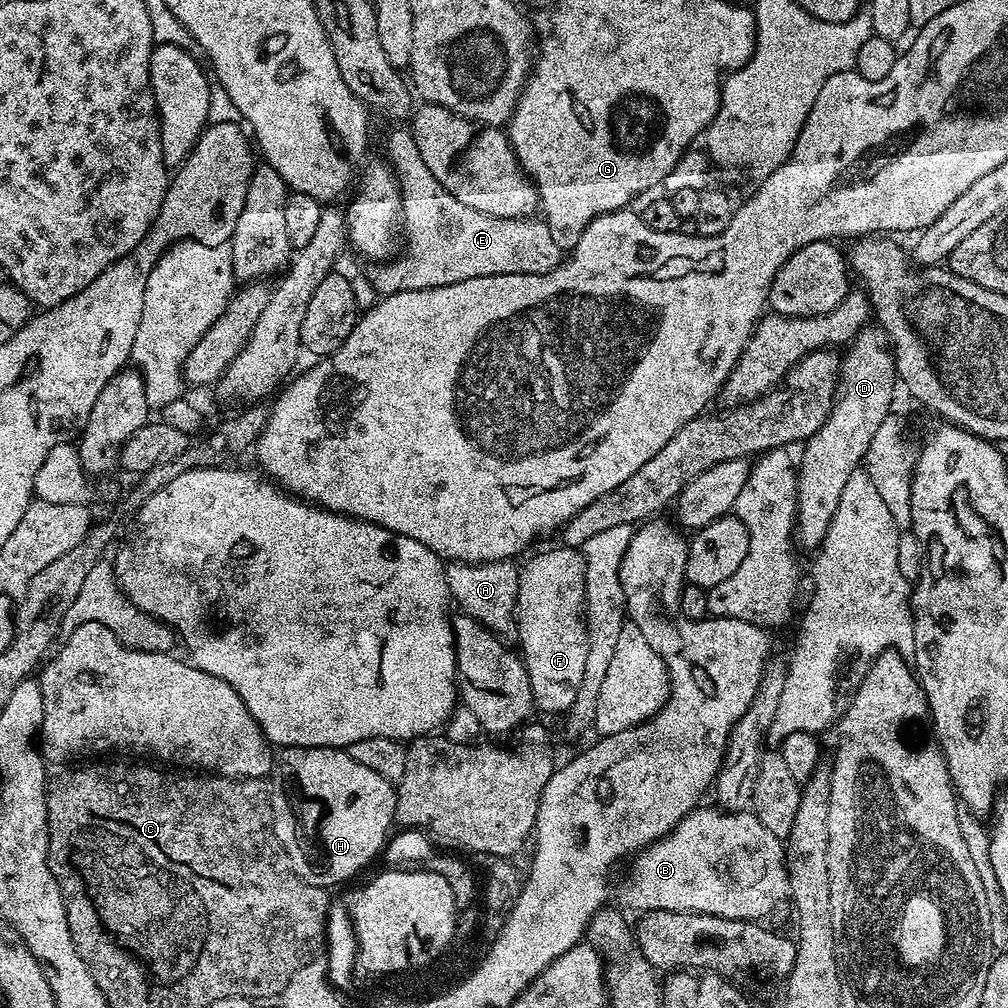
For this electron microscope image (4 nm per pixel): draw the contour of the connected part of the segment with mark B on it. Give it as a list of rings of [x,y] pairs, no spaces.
[[[697,806],[692,811],[687,812],[681,820],[676,823],[676,827],[671,832],[667,832],[660,840],[653,840],[647,848],[640,849],[631,857],[632,865],[628,868],[628,877],[620,884],[620,900],[625,904],[625,909],[633,908],[636,914],[645,912],[653,912],[654,910],[678,910],[679,912],[705,912],[706,914],[714,914],[722,918],[730,918],[731,920],[751,920],[753,922],[767,921],[767,916],[779,906],[785,903],[788,896],[788,867],[786,866],[786,858],[784,850],[785,841],[781,837],[770,834],[770,830],[766,830],[766,826],[762,826],[762,822],[758,822],[758,818],[752,811],[728,812],[723,811],[719,807],[704,808],[705,806]]]

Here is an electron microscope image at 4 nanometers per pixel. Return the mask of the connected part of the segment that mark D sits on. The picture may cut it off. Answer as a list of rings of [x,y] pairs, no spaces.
[[[865,326],[847,345],[845,352],[848,353],[843,353],[840,361],[836,401],[826,422],[822,422],[816,433],[803,441],[804,453],[798,456],[794,540],[801,549],[816,550],[824,543],[834,510],[838,510],[838,498],[842,498],[846,478],[850,478],[854,469],[861,467],[878,426],[889,419],[892,395],[898,389],[896,359],[892,357],[891,347],[879,327]]]

